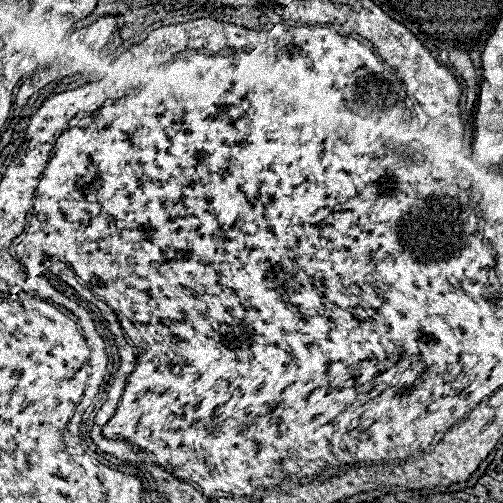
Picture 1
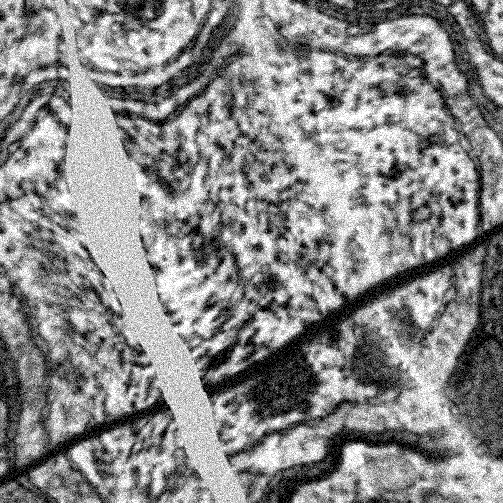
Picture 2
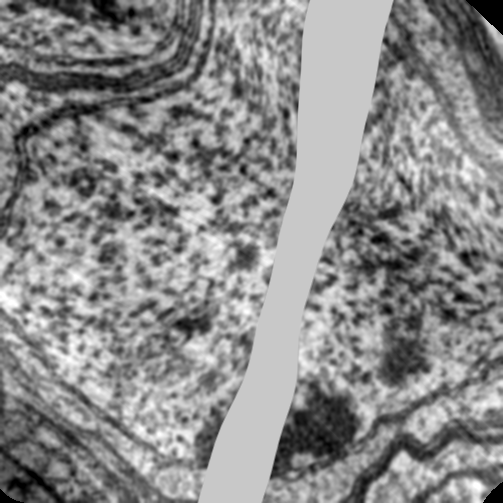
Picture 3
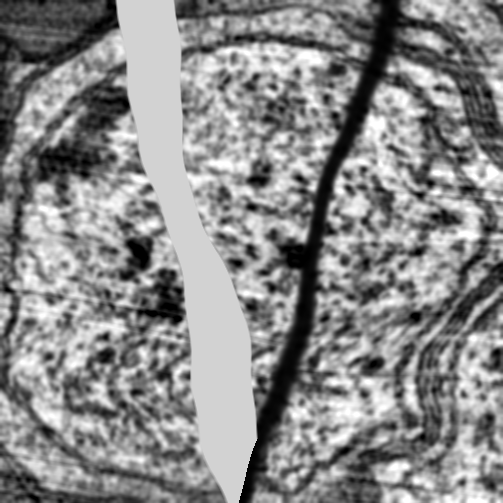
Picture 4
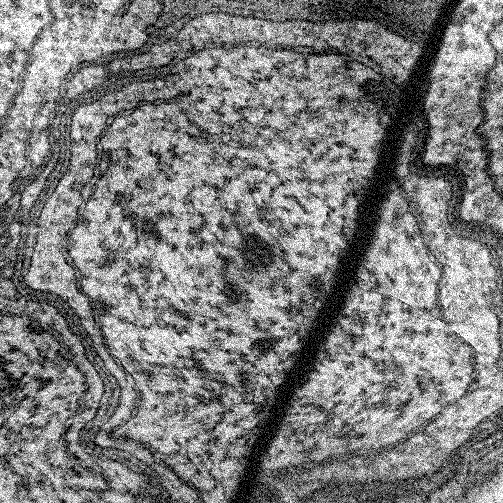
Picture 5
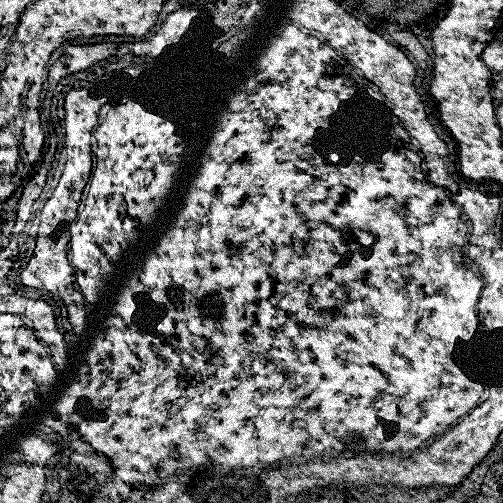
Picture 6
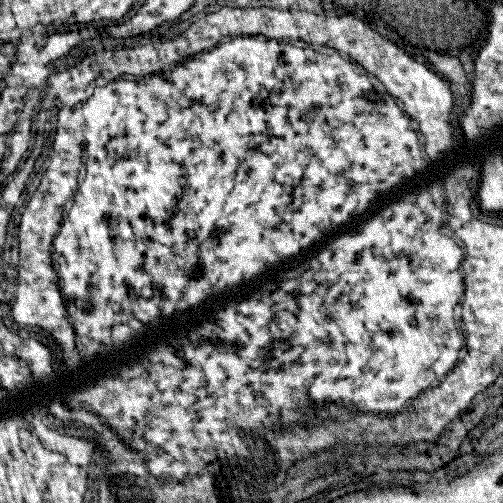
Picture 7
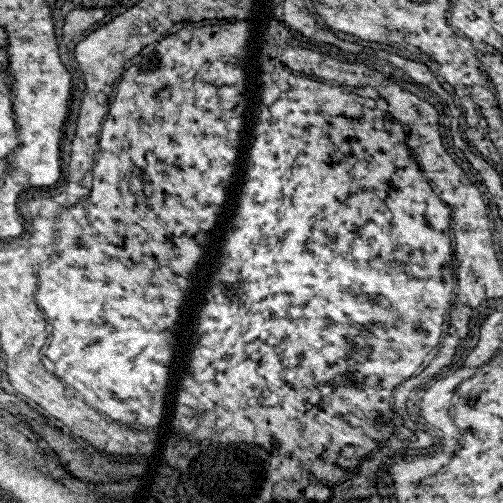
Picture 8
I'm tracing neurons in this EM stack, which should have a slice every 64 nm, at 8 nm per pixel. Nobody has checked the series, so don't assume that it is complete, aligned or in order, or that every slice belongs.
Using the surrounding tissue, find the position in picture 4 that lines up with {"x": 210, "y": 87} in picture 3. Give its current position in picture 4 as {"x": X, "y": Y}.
{"x": 376, "y": 350}

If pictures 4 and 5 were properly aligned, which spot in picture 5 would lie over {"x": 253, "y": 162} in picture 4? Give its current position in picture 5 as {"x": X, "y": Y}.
{"x": 271, "y": 149}

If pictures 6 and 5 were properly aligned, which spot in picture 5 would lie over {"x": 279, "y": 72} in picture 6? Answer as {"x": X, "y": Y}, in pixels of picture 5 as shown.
{"x": 322, "y": 102}

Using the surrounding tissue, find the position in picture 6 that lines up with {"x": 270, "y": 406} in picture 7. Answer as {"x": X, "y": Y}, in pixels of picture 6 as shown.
{"x": 264, "y": 439}

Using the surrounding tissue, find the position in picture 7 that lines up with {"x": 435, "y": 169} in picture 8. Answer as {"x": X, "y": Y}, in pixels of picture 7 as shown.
{"x": 62, "y": 188}

